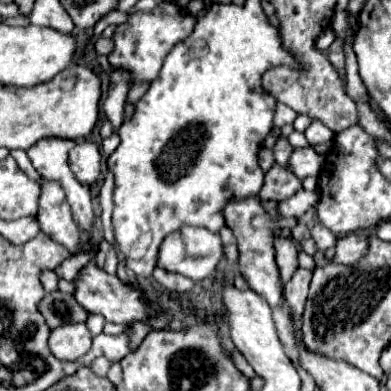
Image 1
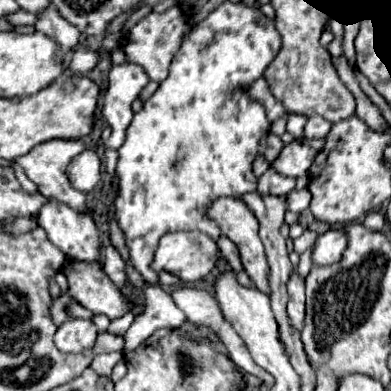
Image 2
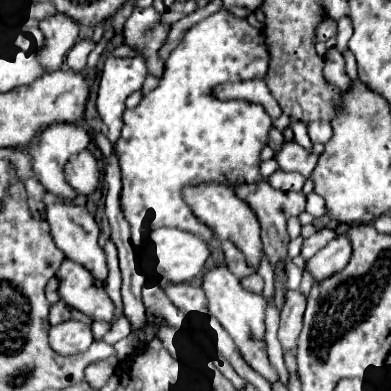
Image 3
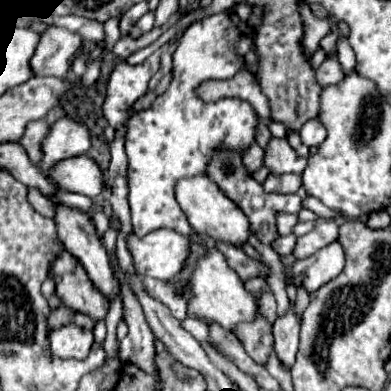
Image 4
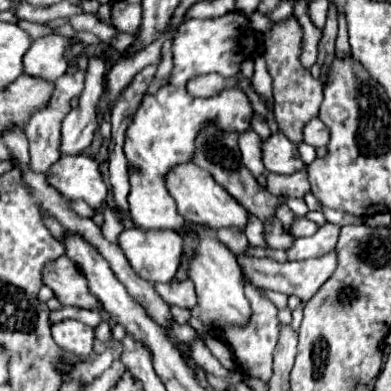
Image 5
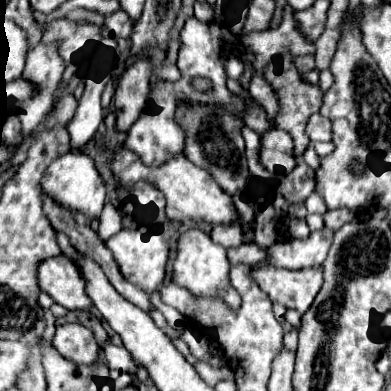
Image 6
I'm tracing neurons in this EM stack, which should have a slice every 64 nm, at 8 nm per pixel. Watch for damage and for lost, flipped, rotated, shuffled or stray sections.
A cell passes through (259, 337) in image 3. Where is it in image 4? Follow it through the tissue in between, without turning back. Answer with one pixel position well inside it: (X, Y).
(219, 293)

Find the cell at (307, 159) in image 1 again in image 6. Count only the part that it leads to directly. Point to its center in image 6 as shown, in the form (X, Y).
(278, 148)

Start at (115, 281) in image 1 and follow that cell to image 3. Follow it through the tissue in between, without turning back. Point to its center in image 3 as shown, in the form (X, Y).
(79, 289)

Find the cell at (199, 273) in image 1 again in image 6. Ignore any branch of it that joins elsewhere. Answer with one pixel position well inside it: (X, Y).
(143, 257)

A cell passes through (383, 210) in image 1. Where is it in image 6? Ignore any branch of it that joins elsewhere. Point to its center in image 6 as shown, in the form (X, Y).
(370, 128)

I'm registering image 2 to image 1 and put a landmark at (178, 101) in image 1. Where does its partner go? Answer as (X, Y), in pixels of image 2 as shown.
(181, 102)

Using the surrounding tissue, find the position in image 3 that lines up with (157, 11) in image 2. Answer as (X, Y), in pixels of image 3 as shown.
(151, 5)

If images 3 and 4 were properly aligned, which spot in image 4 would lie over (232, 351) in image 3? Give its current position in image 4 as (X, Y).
(231, 346)

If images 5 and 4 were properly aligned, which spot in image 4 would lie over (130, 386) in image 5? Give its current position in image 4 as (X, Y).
(130, 384)

